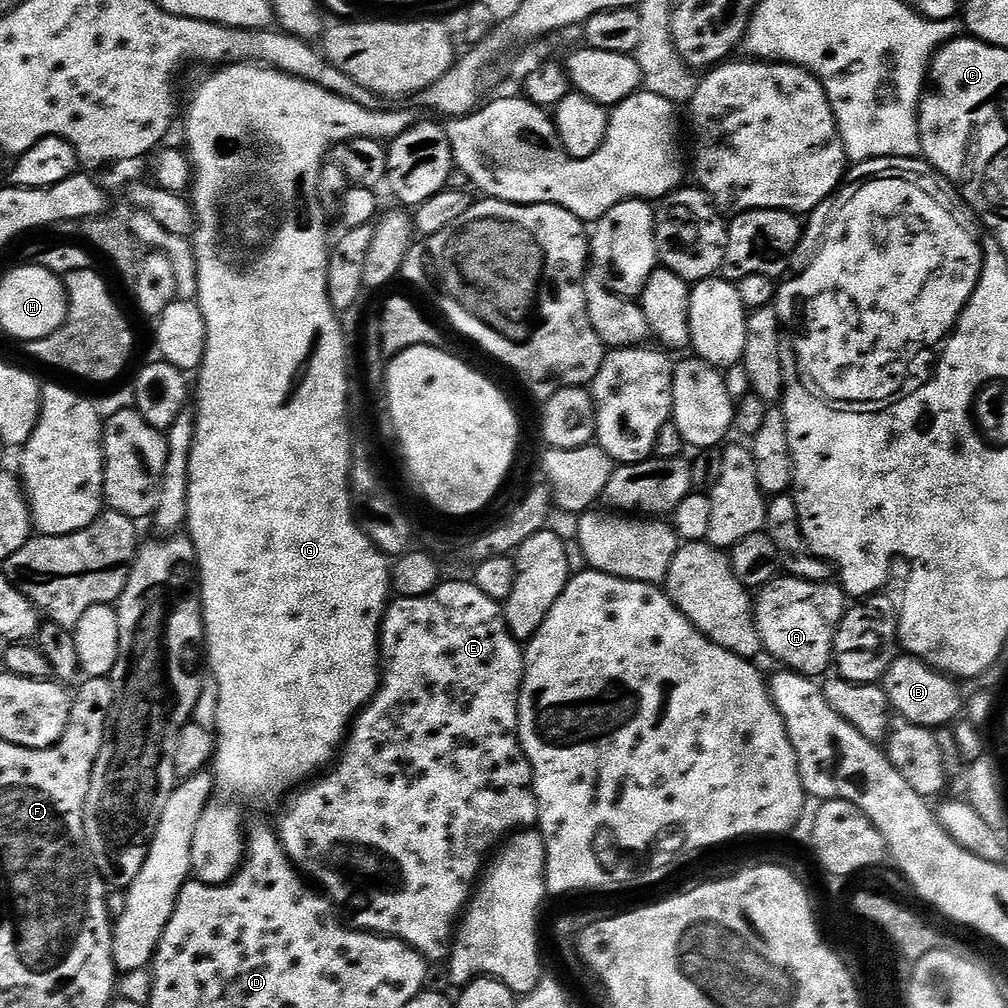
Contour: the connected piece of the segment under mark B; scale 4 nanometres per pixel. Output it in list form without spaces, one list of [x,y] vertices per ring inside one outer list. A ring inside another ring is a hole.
[[[900,654],[900,657],[882,672],[882,687],[888,699],[891,711],[896,712],[909,724],[920,724],[924,728],[939,729],[939,724],[947,720],[955,721],[962,708],[962,700],[956,697],[956,688],[951,679],[943,672],[929,668],[923,660],[917,660],[915,656]]]

